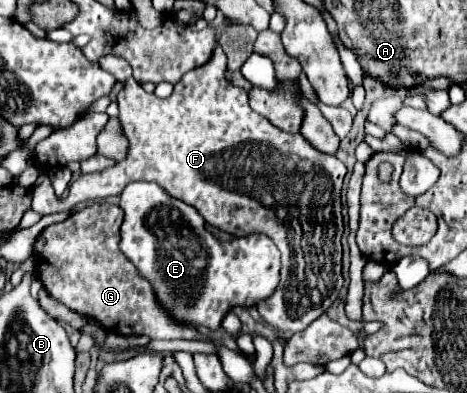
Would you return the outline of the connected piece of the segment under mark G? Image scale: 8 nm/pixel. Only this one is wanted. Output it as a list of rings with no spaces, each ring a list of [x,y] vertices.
[[[95,202],[91,206],[85,206],[83,210],[75,212],[71,218],[59,224],[47,226],[33,246],[33,256],[37,262],[37,274],[47,288],[47,292],[69,306],[71,310],[81,312],[83,316],[91,316],[103,324],[107,332],[123,334],[123,336],[149,336],[153,340],[201,340],[201,342],[213,342],[205,338],[195,326],[189,326],[185,322],[175,320],[163,306],[157,302],[157,294],[153,294],[153,286],[141,274],[137,274],[137,268],[125,258],[125,254],[119,250],[119,226],[123,222],[123,210],[119,206],[107,204],[107,202]]]

